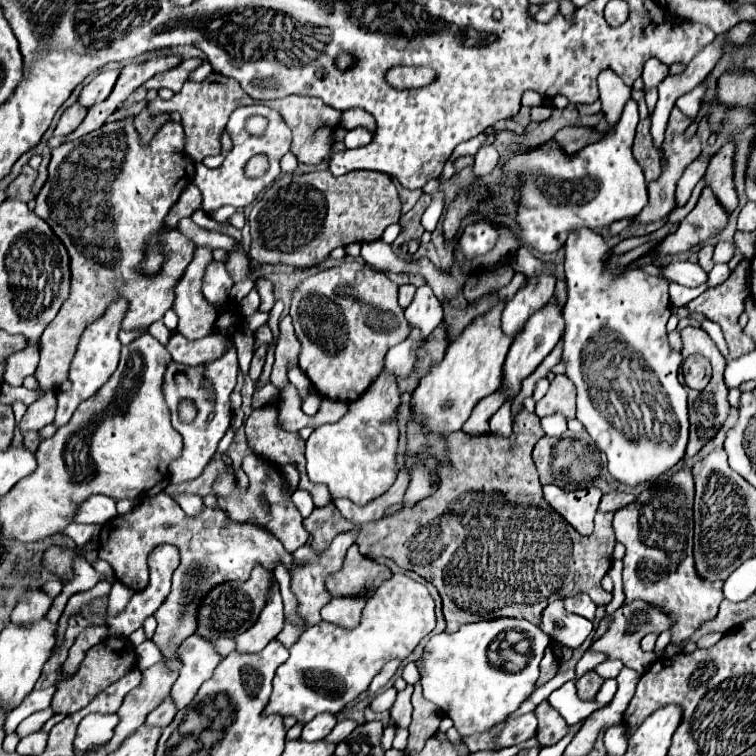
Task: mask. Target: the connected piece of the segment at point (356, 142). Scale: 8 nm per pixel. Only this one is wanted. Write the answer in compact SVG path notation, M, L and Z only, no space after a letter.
M353 128L345 136L345 146L347 148L361 148L361 146L367 146L371 140L373 140L373 136L367 128Z

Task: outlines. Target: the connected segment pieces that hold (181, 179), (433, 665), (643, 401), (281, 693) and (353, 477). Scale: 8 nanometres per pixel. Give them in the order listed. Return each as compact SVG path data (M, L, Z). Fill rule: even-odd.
M133 116L113 120L103 124L101 128L81 136L79 140L65 142L51 152L49 176L37 194L35 214L43 218L53 232L61 238L71 254L71 296L59 310L55 322L51 322L41 340L41 362L35 378L41 384L43 392L57 390L69 374L71 362L75 358L81 334L89 324L99 320L107 308L119 300L127 300L127 312L123 316L123 330L141 330L149 328L153 322L161 320L163 314L171 308L171 286L183 274L183 266L191 262L191 254L195 244L183 236L177 228L167 228L165 218L171 206L179 200L181 192L193 182L195 162L183 148L183 126L179 122L165 122L157 134L153 134L149 144L141 144L141 136L133 124ZM157 238L159 248L163 250L163 266L157 274L145 276L139 272L139 264L143 262L149 240Z
M517 618L479 620L475 624L461 626L453 634L435 634L427 642L423 654L423 696L455 722L455 728L461 736L483 734L501 724L533 692L533 686L539 678L539 662L549 646L549 640L551 636L543 634L539 626ZM507 630L517 630L519 636L531 640L533 656L519 672L511 672L505 666L505 660L497 656L499 640L495 638L503 636Z
M591 228L573 230L565 242L565 276L569 286L569 300L563 308L565 374L577 386L577 420L605 452L611 476L629 488L651 486L685 454L689 434L687 388L677 378L683 358L679 352L671 352L665 332L665 324L671 316L669 284L639 268L629 272L621 272L621 268L605 272L603 264L609 252L611 248L605 244L603 236Z
M395 574L391 580L383 582L371 602L365 604L357 628L343 630L335 624L319 622L301 634L289 648L291 656L287 662L275 672L271 700L265 706L263 716L293 716L297 722L305 724L321 712L337 714L367 690L369 682L389 660L405 660L433 628L435 602L429 590L405 574Z
M381 374L371 390L349 404L349 412L335 424L323 424L307 440L307 476L315 484L325 484L331 498L349 498L355 504L367 504L381 496L395 482L397 418L399 390L395 378Z

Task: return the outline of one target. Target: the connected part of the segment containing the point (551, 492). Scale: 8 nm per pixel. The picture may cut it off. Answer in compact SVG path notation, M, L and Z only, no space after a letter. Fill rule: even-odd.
M547 484L543 486L543 496L581 536L589 536L593 532L593 518L601 500L601 490L597 486L563 492L559 486Z

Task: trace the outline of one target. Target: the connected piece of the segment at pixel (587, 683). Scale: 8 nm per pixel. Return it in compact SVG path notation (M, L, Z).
M594 670L585 673L581 678L576 681L577 695L585 702L595 700L601 684L604 679L599 676Z

